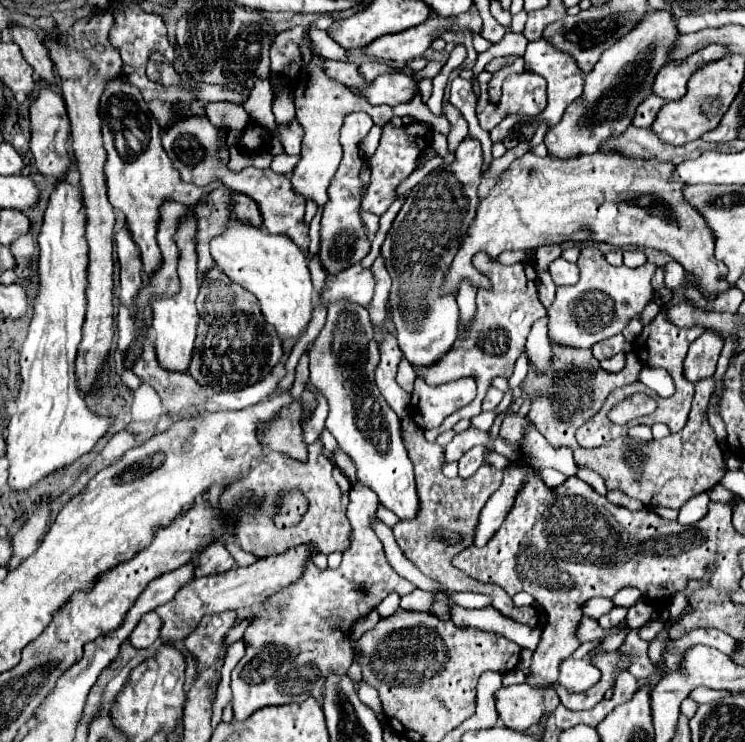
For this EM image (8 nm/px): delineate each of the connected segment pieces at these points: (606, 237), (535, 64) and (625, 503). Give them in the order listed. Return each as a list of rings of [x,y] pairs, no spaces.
[[[620,151],[578,155],[568,159],[558,159],[558,157],[540,159],[536,155],[524,155],[512,161],[508,171],[504,171],[498,183],[490,189],[488,197],[480,201],[476,221],[468,229],[468,237],[456,253],[456,259],[448,271],[442,291],[444,293],[458,291],[458,283],[462,279],[472,281],[474,287],[488,287],[488,279],[472,267],[472,255],[478,251],[486,251],[494,259],[508,249],[510,251],[536,249],[536,247],[552,245],[552,243],[590,241],[590,239],[604,241],[616,247],[636,245],[636,247],[652,247],[652,249],[664,251],[672,259],[676,259],[686,271],[696,273],[696,277],[704,281],[706,289],[726,291],[728,267],[716,261],[714,257],[716,237],[712,237],[714,233],[708,227],[708,221],[702,217],[702,213],[684,199],[684,193],[682,193],[684,185],[674,183],[670,179],[674,169],[676,169],[674,163],[660,161],[660,159],[640,159],[640,157],[632,159],[622,155]]]
[[[538,39],[534,43],[528,43],[526,47],[526,53],[524,53],[524,61],[526,61],[526,69],[544,77],[546,83],[548,83],[548,105],[546,109],[542,111],[542,115],[536,115],[536,121],[538,123],[546,123],[548,129],[552,129],[554,125],[558,125],[558,121],[562,119],[566,107],[576,99],[580,97],[580,91],[582,91],[582,75],[580,75],[580,69],[576,67],[576,63],[572,63],[570,57],[566,57],[566,53],[560,53],[558,49],[554,49],[552,45],[548,45],[544,39]]]
[[[619,490],[608,491],[606,493],[606,499],[614,505],[620,505],[620,507],[628,507],[628,509],[642,509],[644,505],[632,497],[628,497],[626,493],[622,493]]]

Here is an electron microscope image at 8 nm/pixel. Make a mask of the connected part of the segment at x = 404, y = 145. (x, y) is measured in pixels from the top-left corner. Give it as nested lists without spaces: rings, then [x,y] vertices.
[[[386,123],[384,127],[384,135],[380,139],[380,145],[376,149],[376,153],[368,159],[368,169],[370,169],[370,187],[362,199],[362,209],[364,211],[370,211],[378,217],[382,217],[388,207],[394,203],[396,199],[396,187],[402,179],[406,179],[414,167],[416,167],[416,159],[420,157],[420,153],[424,151],[424,147],[430,145],[430,139],[432,139],[432,129],[424,123],[410,123],[410,125],[404,125],[400,129],[392,127],[390,123]]]

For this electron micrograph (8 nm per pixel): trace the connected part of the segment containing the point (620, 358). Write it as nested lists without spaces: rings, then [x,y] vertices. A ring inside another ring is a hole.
[[[618,353],[618,355],[610,357],[610,359],[600,361],[600,367],[602,367],[604,371],[608,371],[608,373],[618,373],[618,371],[622,371],[622,367],[624,367],[624,353]]]

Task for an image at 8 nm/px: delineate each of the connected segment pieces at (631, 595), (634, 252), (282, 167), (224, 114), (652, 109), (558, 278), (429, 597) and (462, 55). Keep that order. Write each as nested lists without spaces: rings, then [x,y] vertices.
[[[620,589],[620,593],[616,593],[616,595],[612,597],[612,601],[614,601],[614,605],[618,605],[618,607],[630,609],[632,605],[638,603],[640,597],[642,597],[642,595],[640,595],[638,589]]]
[[[626,249],[623,254],[623,263],[630,268],[639,267],[646,263],[646,255],[640,249]]]
[[[276,155],[274,159],[272,159],[272,165],[270,165],[270,169],[272,171],[278,171],[278,173],[282,173],[282,175],[286,175],[286,177],[290,177],[292,175],[292,169],[296,167],[296,161],[298,161],[300,157],[292,157],[292,155]]]
[[[206,103],[206,117],[216,119],[216,125],[226,125],[228,127],[228,147],[234,149],[236,139],[248,125],[250,117],[244,111],[242,105],[234,103]]]
[[[650,95],[648,99],[644,99],[644,101],[640,103],[638,111],[636,111],[636,117],[634,117],[632,125],[634,125],[634,127],[650,127],[650,125],[654,123],[654,119],[656,119],[656,115],[658,115],[658,111],[660,111],[660,107],[662,107],[664,103],[666,103],[666,101],[660,99],[660,97],[656,97],[656,95]]]
[[[559,257],[549,264],[549,273],[556,285],[572,285],[580,279],[580,271],[576,263]]]
[[[416,589],[414,593],[402,597],[400,601],[400,607],[410,609],[410,611],[430,611],[432,605],[434,605],[434,595],[422,589]]]
[[[458,45],[458,47],[456,47],[452,53],[450,53],[448,63],[444,65],[444,67],[446,67],[446,71],[452,71],[452,69],[460,67],[460,63],[464,63],[464,59],[466,59],[466,49],[464,49],[462,45]]]

